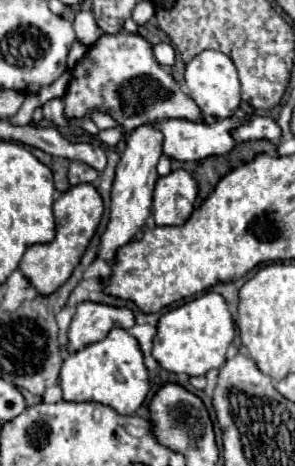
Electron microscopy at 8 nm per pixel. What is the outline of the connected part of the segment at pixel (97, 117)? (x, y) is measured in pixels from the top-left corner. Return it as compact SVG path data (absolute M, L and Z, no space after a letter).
M91 111L89 113L91 121L99 127L99 129L111 129L111 127L117 127L117 121L109 115L109 113L101 113L101 111Z

